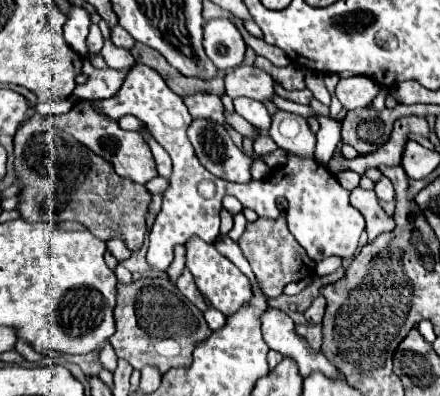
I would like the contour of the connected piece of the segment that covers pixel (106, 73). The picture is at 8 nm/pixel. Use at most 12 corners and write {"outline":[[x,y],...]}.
{"outline":[[83,60],[87,84],[75,86],[73,98],[111,98],[127,70],[95,70]]}

